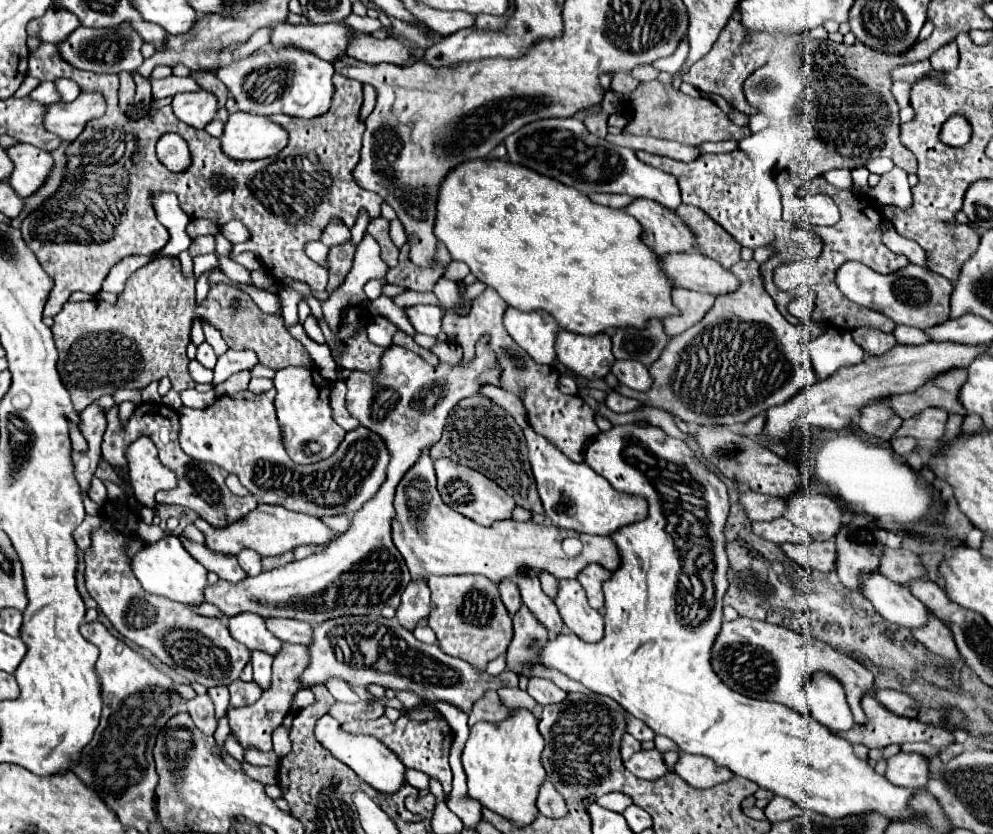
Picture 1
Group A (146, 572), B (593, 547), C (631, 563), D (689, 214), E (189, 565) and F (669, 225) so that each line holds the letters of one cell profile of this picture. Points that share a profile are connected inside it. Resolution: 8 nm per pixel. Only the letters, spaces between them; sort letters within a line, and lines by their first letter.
A E
B
C
D
F

